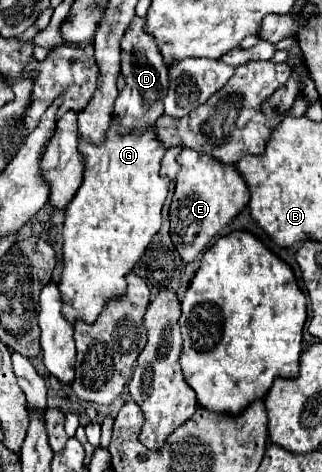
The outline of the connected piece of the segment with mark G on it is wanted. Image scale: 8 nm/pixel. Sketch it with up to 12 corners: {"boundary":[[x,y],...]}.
{"boundary":[[152,126],[80,142],[64,316],[94,322],[160,230]]}

